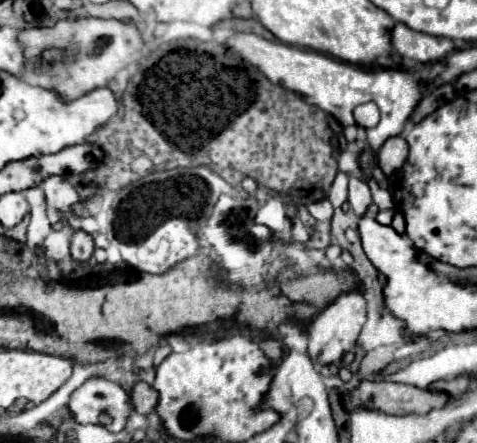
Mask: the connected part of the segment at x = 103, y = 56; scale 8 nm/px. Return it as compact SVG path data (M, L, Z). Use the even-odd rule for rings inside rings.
M65 19L59 21L55 27L47 27L47 29L27 29L19 35L23 47L25 47L25 57L29 63L29 69L37 67L39 63L39 55L43 49L47 47L59 47L65 49L71 43L77 49L77 61L71 65L61 65L57 63L51 69L53 75L53 89L63 97L63 99L77 99L81 95L85 95L91 89L103 87L105 83L113 81L115 73L123 67L127 67L131 61L141 59L141 35L139 31L129 25L129 23L121 23L115 19Z

